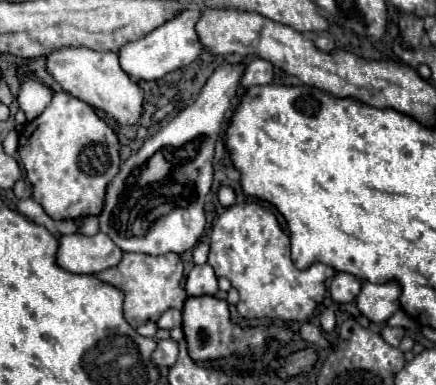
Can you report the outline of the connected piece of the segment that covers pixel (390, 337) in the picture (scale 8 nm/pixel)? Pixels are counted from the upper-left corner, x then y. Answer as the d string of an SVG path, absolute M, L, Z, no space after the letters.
M386 325L386 327L382 327L380 335L382 335L382 339L384 339L386 343L398 347L400 341L402 341L402 337L404 337L404 329L402 329L402 327L390 327L390 325Z

